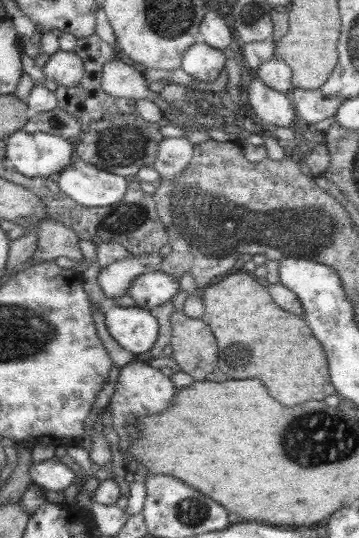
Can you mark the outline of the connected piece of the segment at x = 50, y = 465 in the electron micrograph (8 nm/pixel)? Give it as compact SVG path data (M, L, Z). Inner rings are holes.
M57 456L34 463L30 467L29 475L33 483L51 491L67 489L77 479L77 473L59 462Z

